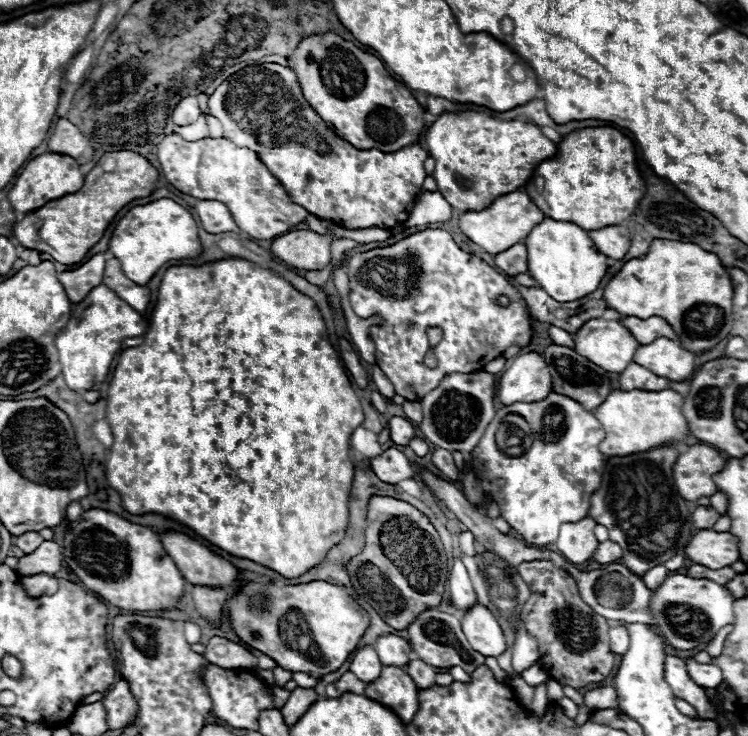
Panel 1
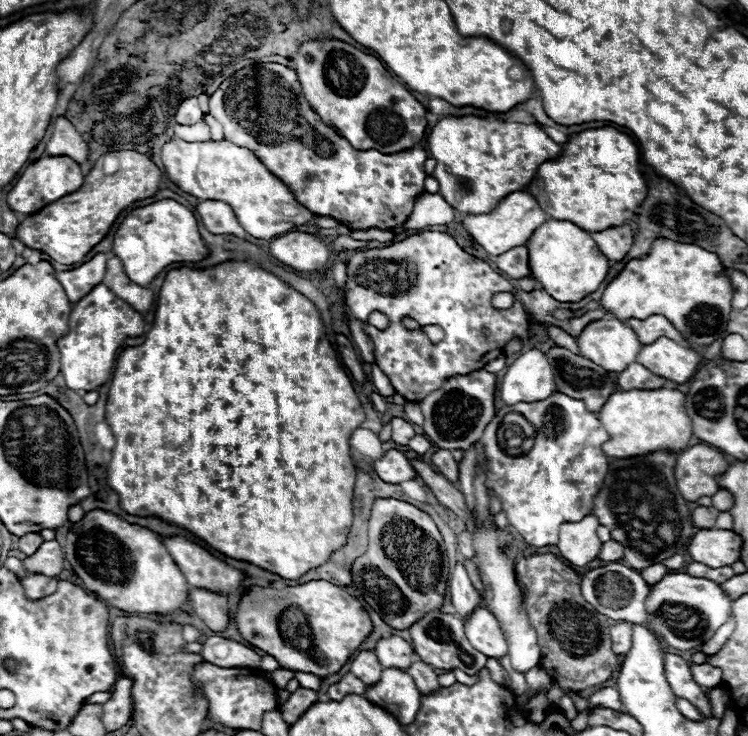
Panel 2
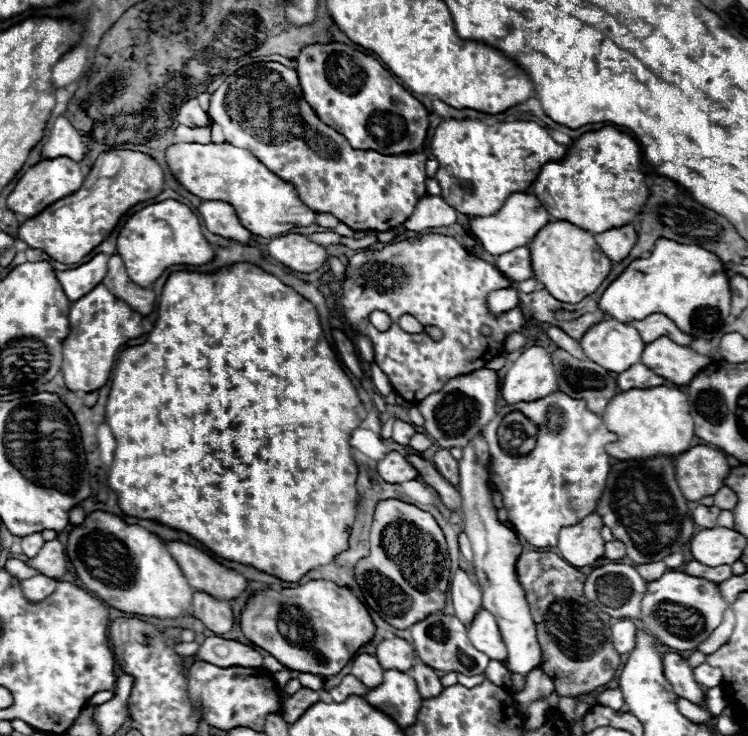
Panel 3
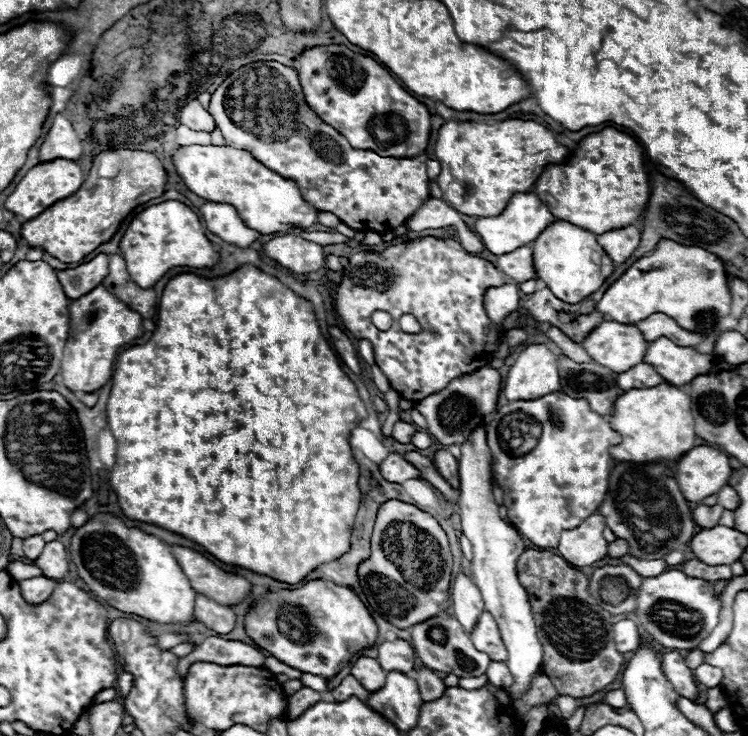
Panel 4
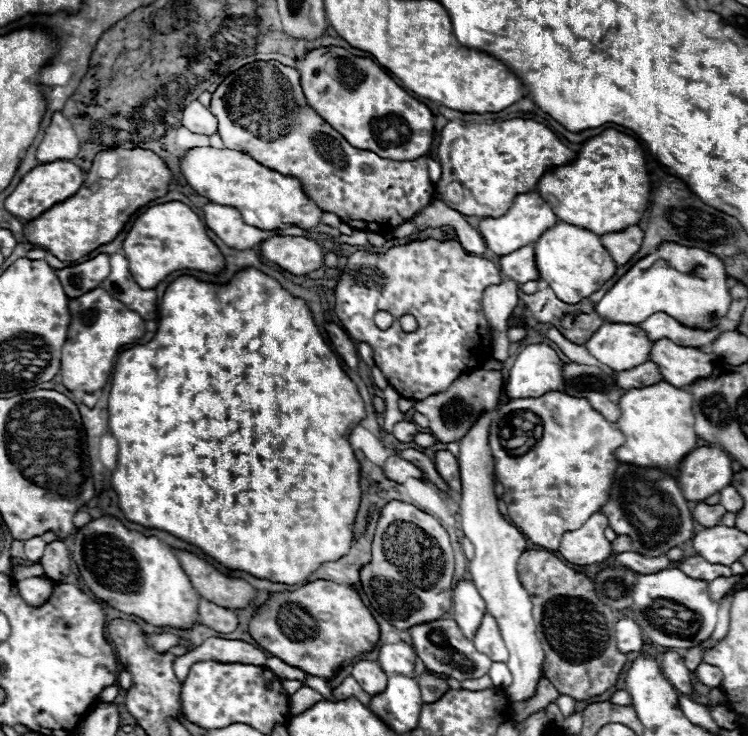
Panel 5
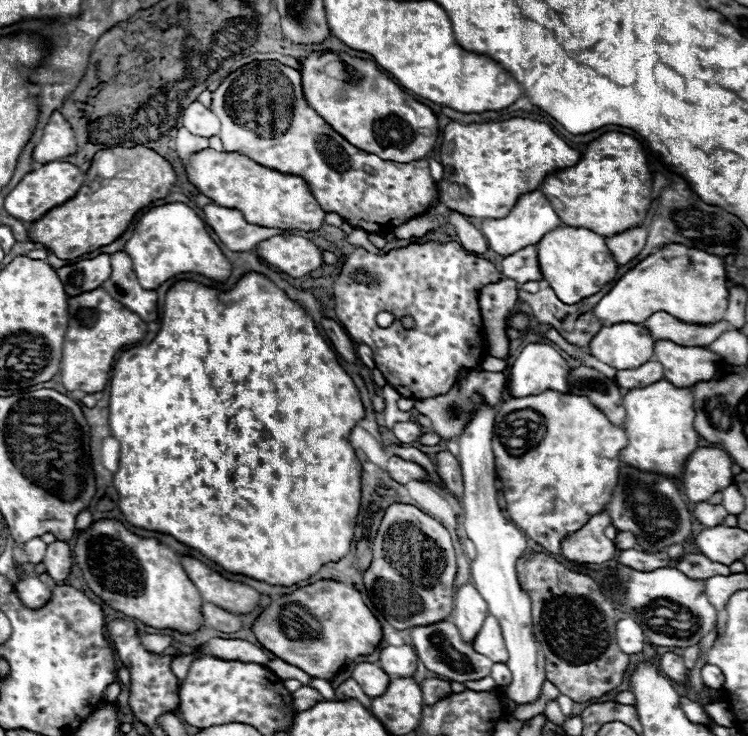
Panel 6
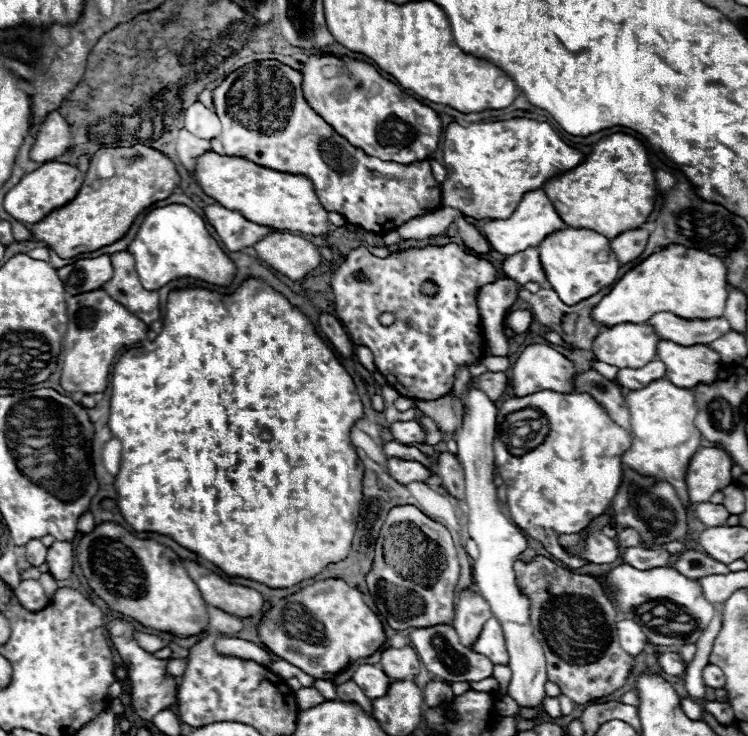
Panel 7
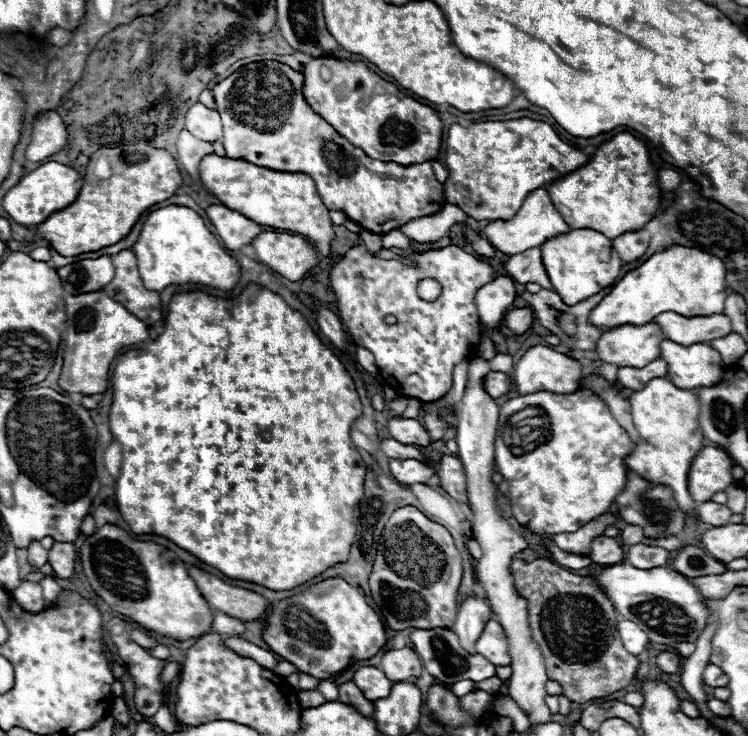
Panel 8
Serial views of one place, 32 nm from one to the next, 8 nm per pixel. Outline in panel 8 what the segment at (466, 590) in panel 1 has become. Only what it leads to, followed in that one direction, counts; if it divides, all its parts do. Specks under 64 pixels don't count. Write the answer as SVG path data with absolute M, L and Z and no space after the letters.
M466 596L466 598L460 600L458 614L456 614L452 630L458 634L462 648L476 654L474 644L480 638L480 632L482 632L484 624L490 618L494 618L494 614L492 614L492 610L490 610L490 606L488 606L488 602L484 598Z

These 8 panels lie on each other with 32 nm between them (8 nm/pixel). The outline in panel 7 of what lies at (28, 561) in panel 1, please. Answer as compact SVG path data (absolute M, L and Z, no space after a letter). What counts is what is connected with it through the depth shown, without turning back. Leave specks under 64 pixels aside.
M54 542L46 552L46 564L54 580L66 580L72 574L74 552L68 542Z

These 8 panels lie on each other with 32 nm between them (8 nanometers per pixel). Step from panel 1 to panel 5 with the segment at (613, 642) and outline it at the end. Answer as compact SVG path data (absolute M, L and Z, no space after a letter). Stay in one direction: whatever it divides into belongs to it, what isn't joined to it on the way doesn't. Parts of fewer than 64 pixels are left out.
M630 618L620 620L620 622L616 622L614 630L616 630L616 646L620 652L628 654L628 652L642 650L642 644L644 644L642 632L634 620L630 620Z

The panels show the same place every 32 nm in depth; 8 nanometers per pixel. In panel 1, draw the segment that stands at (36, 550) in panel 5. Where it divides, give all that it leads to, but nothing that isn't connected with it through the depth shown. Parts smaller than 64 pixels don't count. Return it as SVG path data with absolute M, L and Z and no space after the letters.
M28 530L28 532L24 532L24 534L20 534L20 536L16 538L16 546L18 546L20 550L24 550L26 554L32 552L34 548L38 548L40 542L42 542L42 536L40 536L38 532L34 532L34 530Z

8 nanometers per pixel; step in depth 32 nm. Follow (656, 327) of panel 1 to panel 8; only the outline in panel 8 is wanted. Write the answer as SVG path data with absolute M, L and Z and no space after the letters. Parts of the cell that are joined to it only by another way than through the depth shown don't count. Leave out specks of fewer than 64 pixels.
M662 312L652 322L660 326L664 338L682 346L690 346L698 342L712 342L732 332L730 320L724 314L684 318L674 312Z

